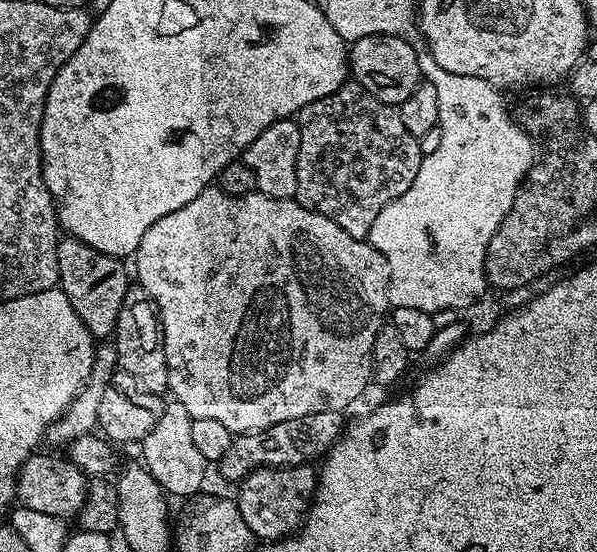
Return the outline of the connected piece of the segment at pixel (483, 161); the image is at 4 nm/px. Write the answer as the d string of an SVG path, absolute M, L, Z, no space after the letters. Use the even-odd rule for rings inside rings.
M421 47L417 49L417 58L419 59L419 67L424 80L431 83L431 87L435 87L435 91L439 95L439 115L443 119L443 139L439 139L439 148L430 153L424 154L419 163L419 175L415 175L415 183L411 183L411 187L407 187L407 191L403 191L403 195L399 195L399 199L395 199L391 203L387 203L387 207L383 207L383 211L379 211L375 223L371 223L371 231L367 238L369 244L376 247L383 255L383 259L387 259L387 267L389 268L389 303L393 309L399 307L416 307L419 311L427 311L434 315L445 313L448 309L465 309L468 305L473 305L487 290L487 282L485 279L485 256L487 255L487 247L491 243L491 239L495 235L495 231L503 223L503 219L511 211L513 200L521 187L529 170L535 164L535 156L533 157L533 141L534 138L516 120L509 118L509 109L505 106L502 90L496 85L487 83L483 79L475 79L471 75L451 75L451 71L439 67L439 63L435 63L435 59L430 55L428 48Z

